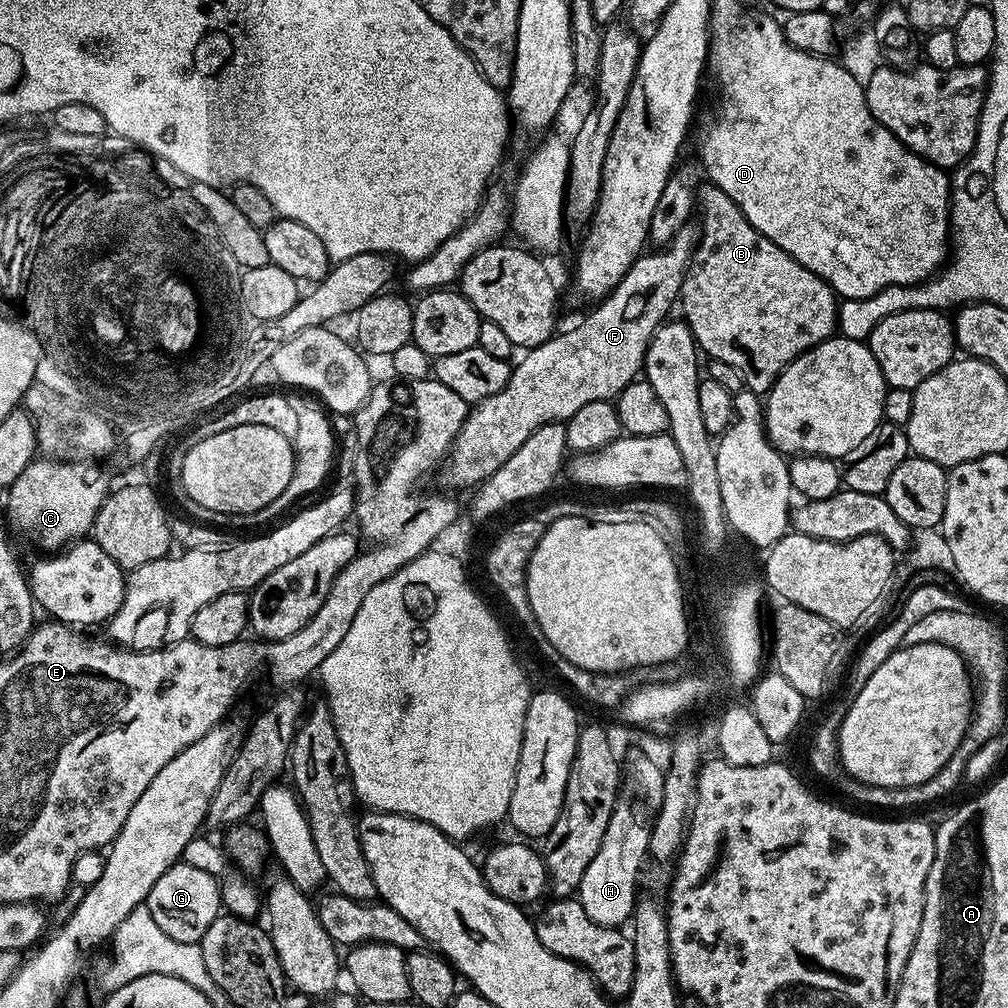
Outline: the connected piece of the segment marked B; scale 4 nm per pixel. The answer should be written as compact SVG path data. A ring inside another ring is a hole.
M708 182L699 189L698 192L698 227L700 230L700 240L696 243L696 251L692 254L692 263L688 265L688 272L684 275L682 290L678 301L679 307L684 307L682 319L688 328L694 334L697 349L701 353L705 352L705 357L714 358L721 362L726 362L741 375L745 389L759 394L767 394L772 389L772 384L776 377L779 376L787 364L794 362L803 352L810 352L816 348L822 341L828 339L837 331L836 326L836 309L838 307L838 297L828 283L820 276L814 275L806 266L802 266L786 250L779 248L770 238L761 234L752 223L744 217L742 210L730 199L728 195L717 188L715 184Z

